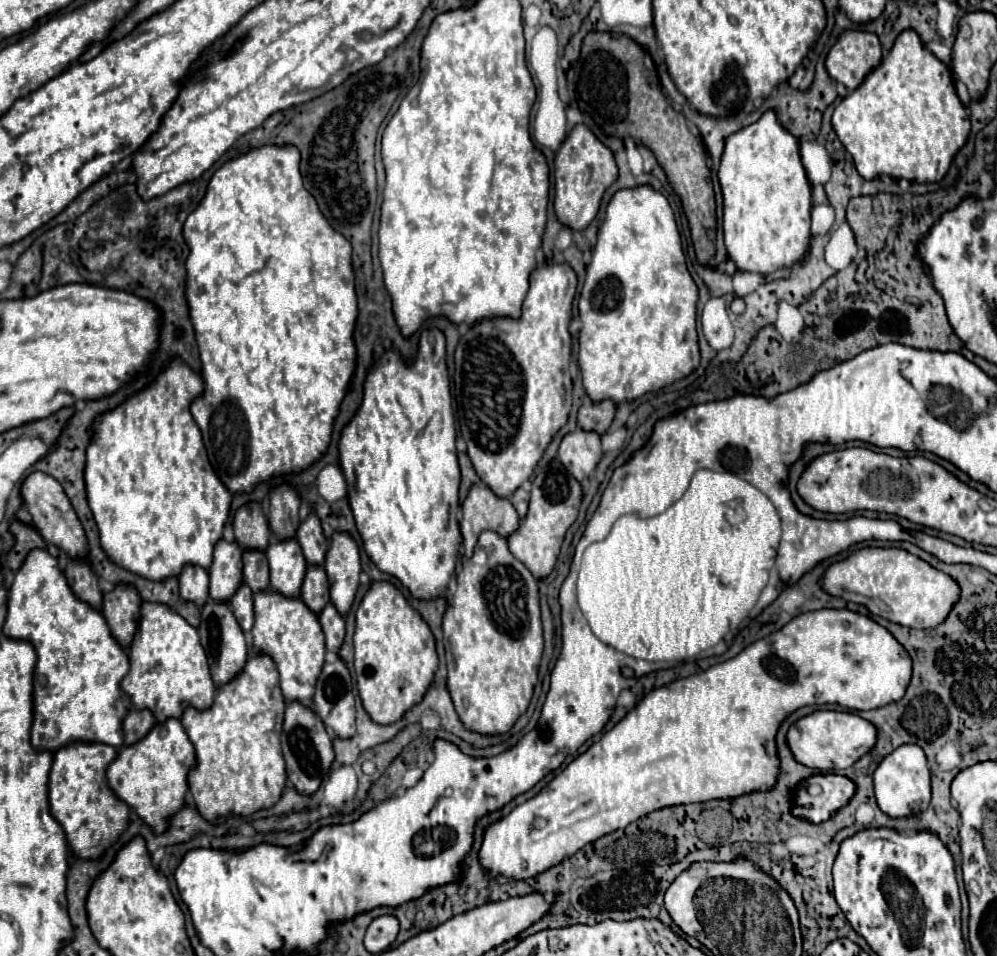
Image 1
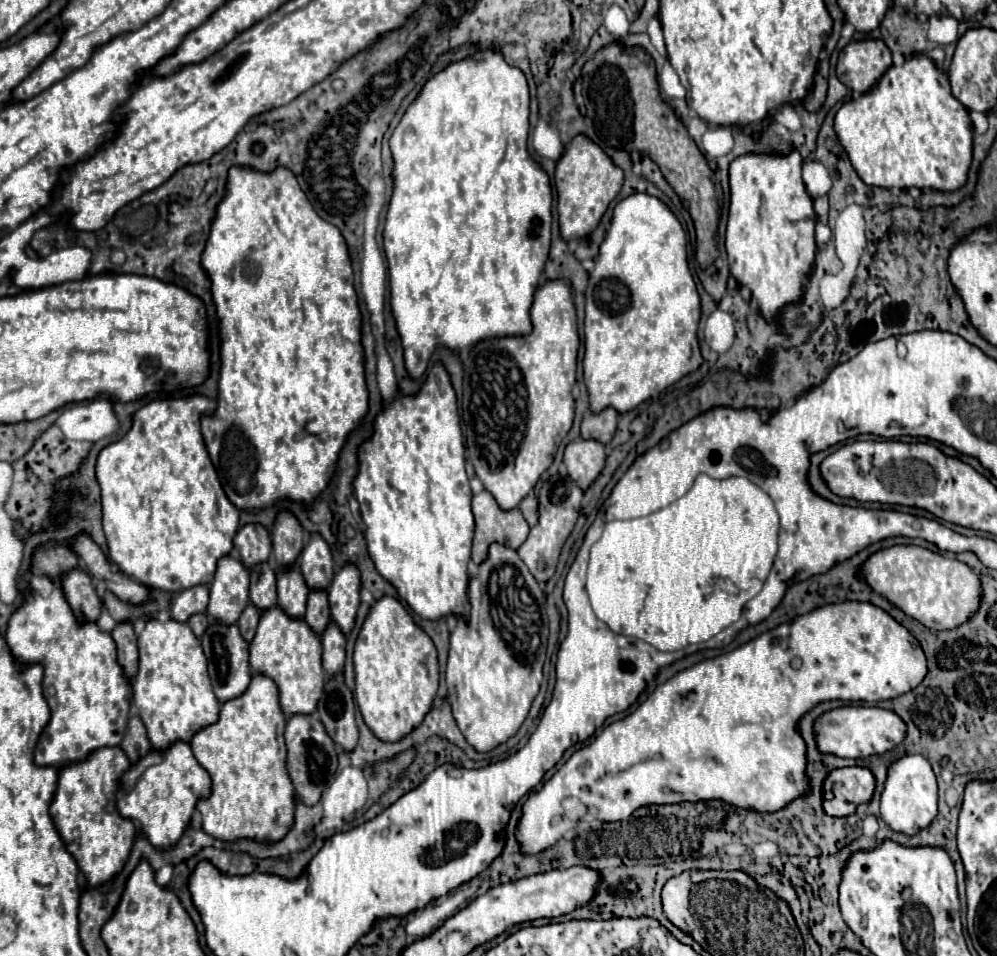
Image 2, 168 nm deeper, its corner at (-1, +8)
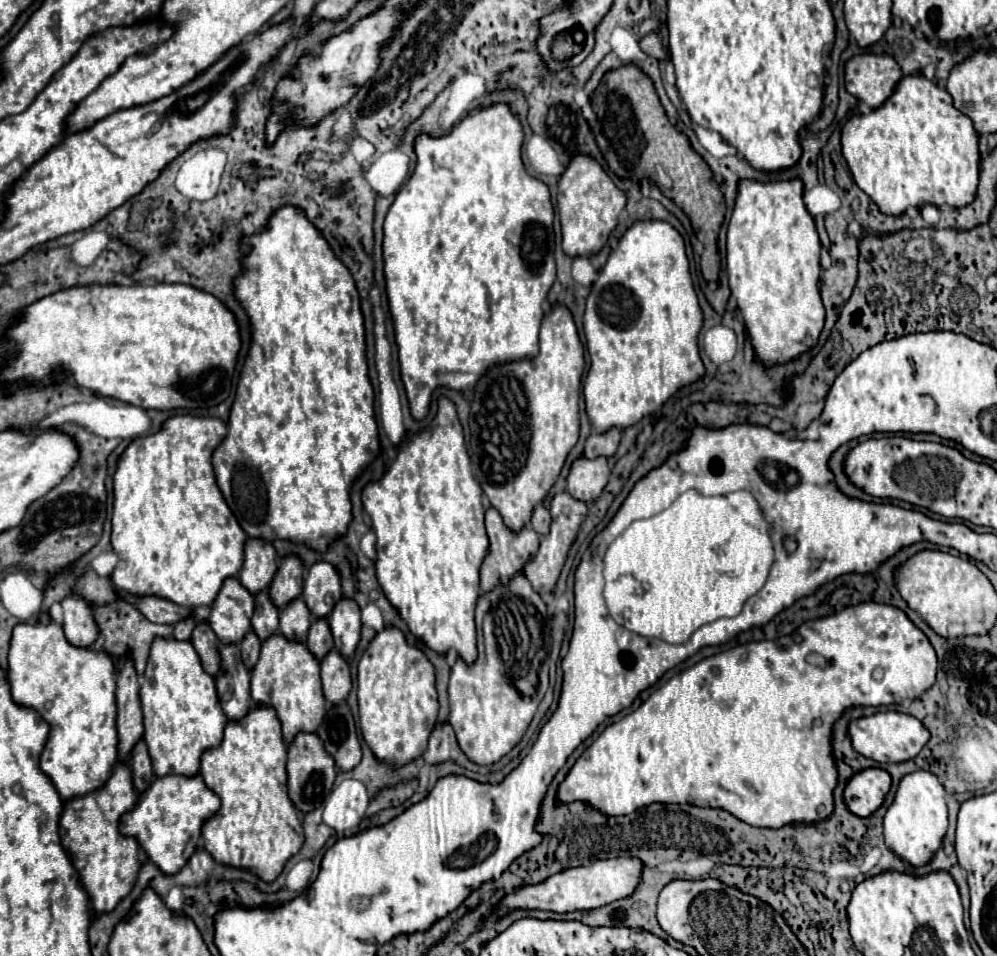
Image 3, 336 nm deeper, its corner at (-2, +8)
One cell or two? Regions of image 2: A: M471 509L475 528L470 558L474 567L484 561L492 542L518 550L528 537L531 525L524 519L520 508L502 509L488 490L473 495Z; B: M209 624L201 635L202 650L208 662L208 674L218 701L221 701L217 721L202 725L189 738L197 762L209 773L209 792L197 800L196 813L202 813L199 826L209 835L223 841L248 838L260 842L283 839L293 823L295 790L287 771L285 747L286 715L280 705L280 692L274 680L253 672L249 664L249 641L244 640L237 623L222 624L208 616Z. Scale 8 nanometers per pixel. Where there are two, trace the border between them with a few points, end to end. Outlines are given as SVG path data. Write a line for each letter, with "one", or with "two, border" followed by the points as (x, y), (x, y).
A: one
B: two, border (253, 672), (249, 683), (240, 694), (225, 699), (221, 703)

